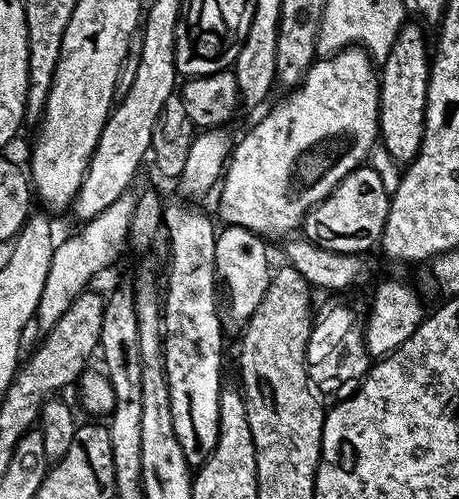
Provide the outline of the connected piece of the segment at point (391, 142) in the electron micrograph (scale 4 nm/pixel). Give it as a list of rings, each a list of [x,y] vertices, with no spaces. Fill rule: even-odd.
[[[405,23],[397,33],[389,54],[378,69],[380,78],[380,136],[379,144],[383,152],[393,158],[400,167],[406,167],[418,155],[422,147],[424,120],[426,119],[426,99],[428,98],[428,74],[430,72],[430,37],[424,34],[425,26],[420,23]]]

